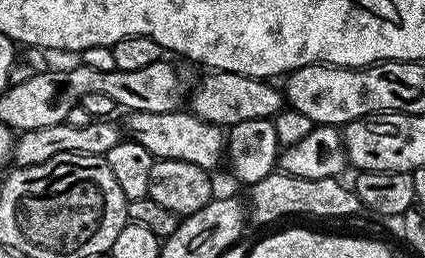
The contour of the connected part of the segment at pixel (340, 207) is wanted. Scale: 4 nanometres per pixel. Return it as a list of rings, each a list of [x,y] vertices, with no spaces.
[[[273,171],[266,179],[258,179],[250,187],[252,193],[246,197],[250,206],[250,217],[260,225],[268,225],[271,221],[280,221],[283,217],[352,217],[361,212],[362,206],[355,188],[343,185],[343,180],[330,179],[298,179],[283,171]]]

